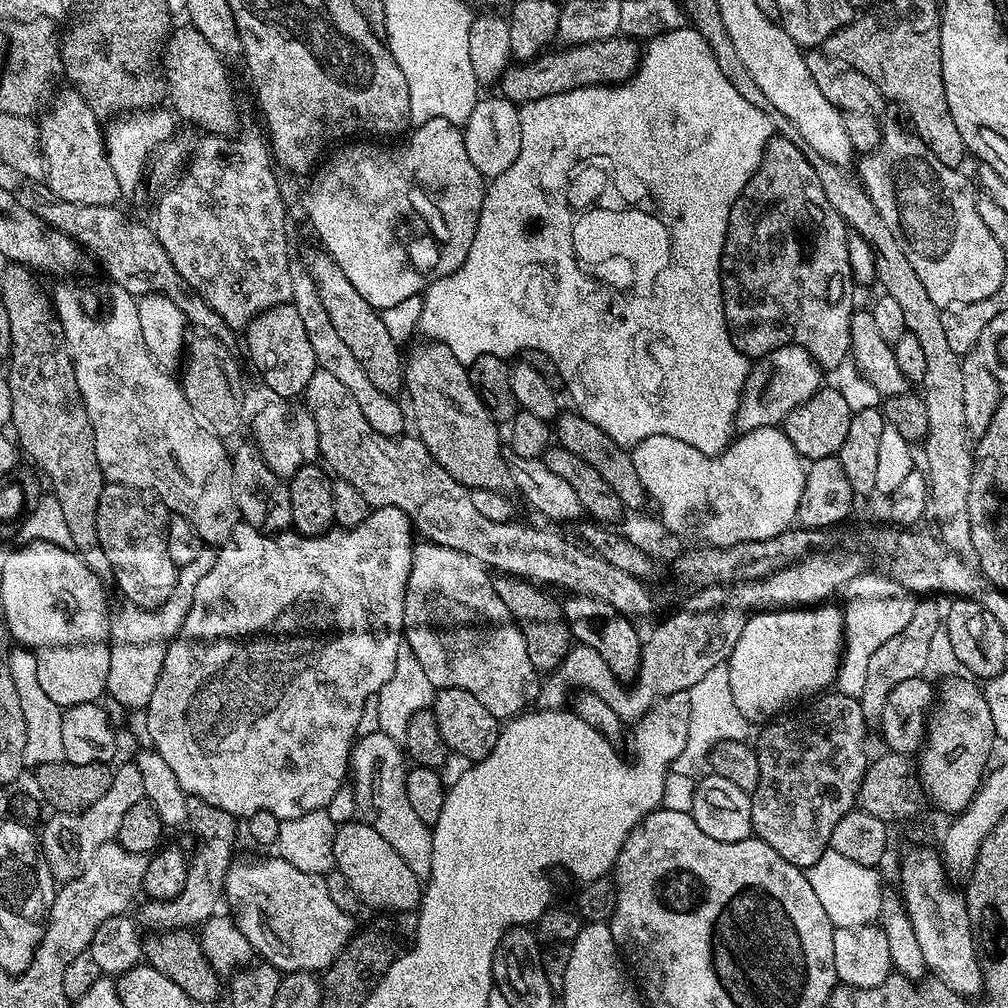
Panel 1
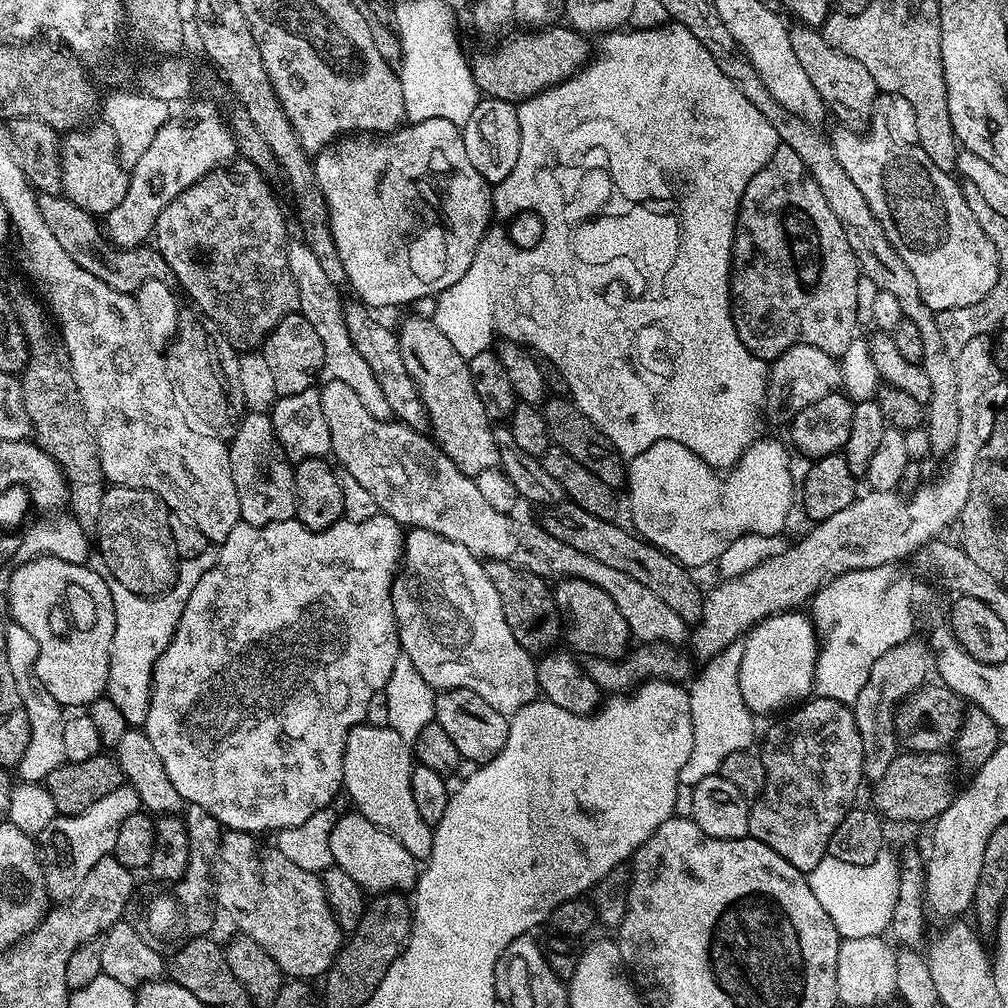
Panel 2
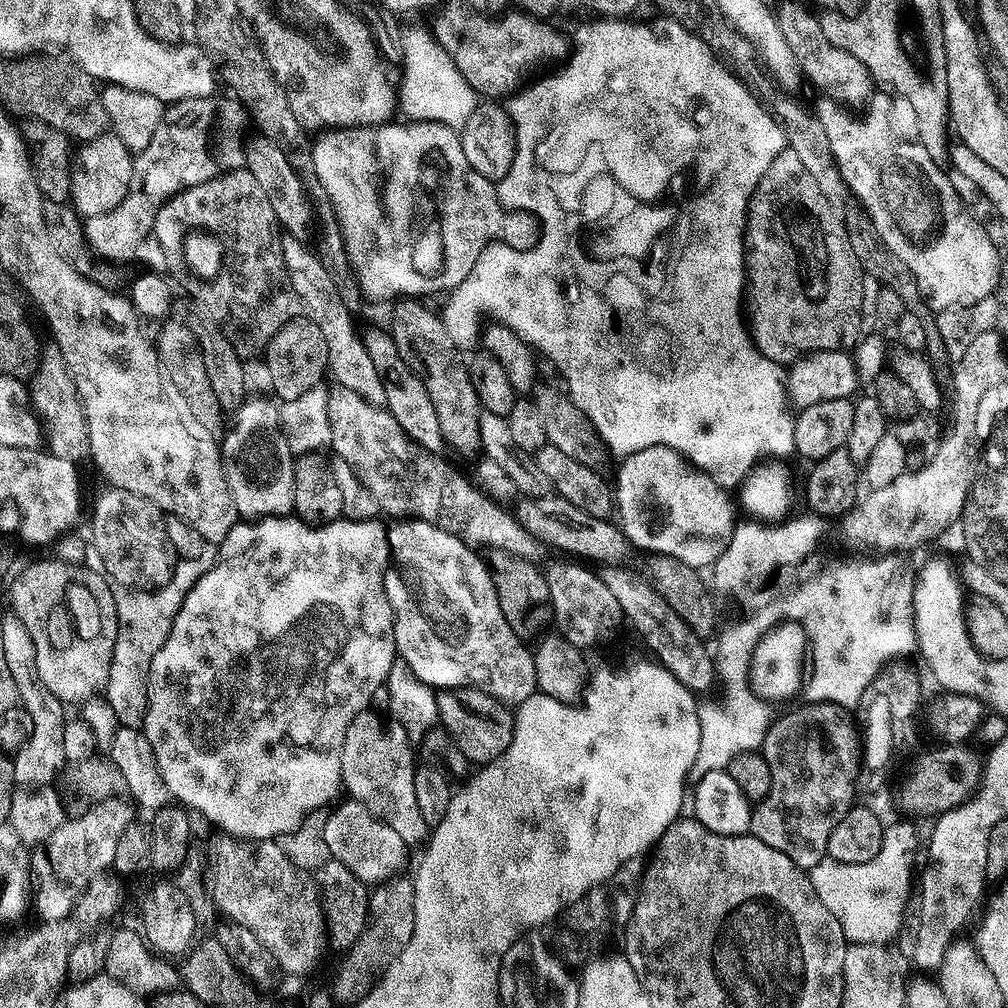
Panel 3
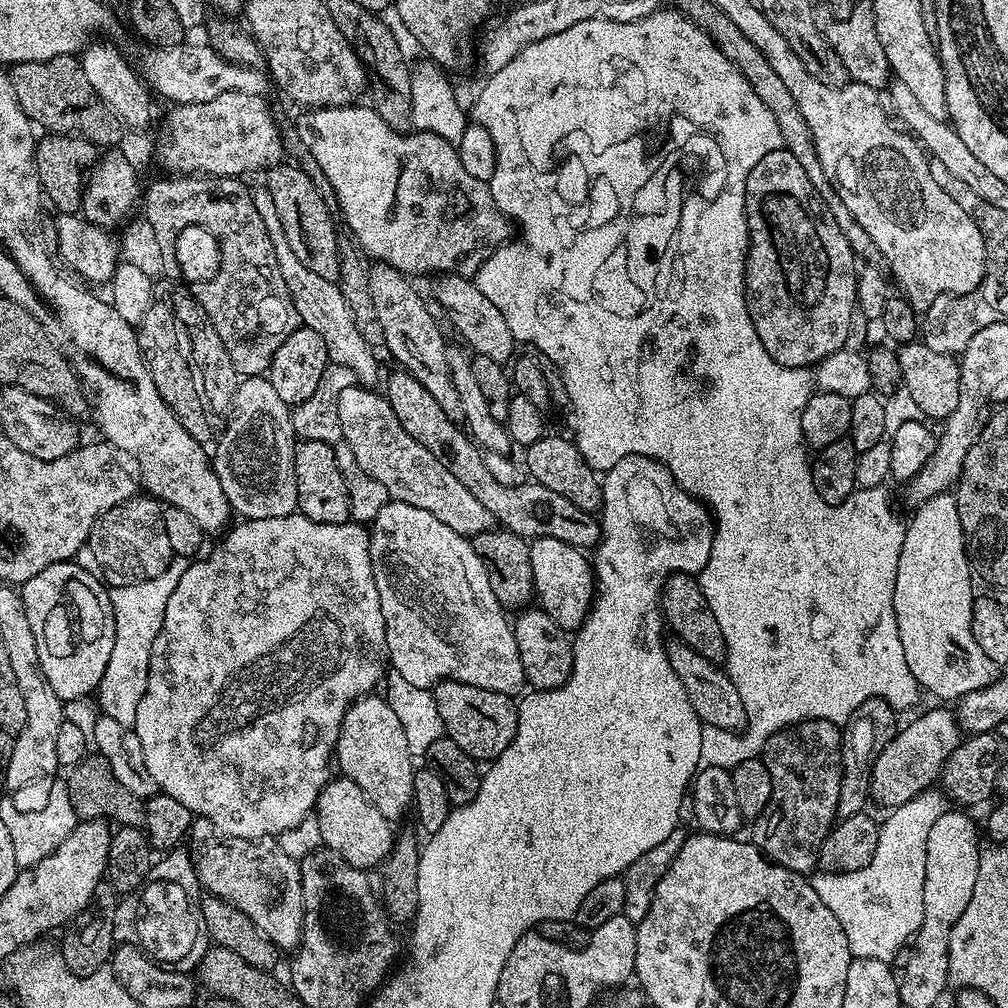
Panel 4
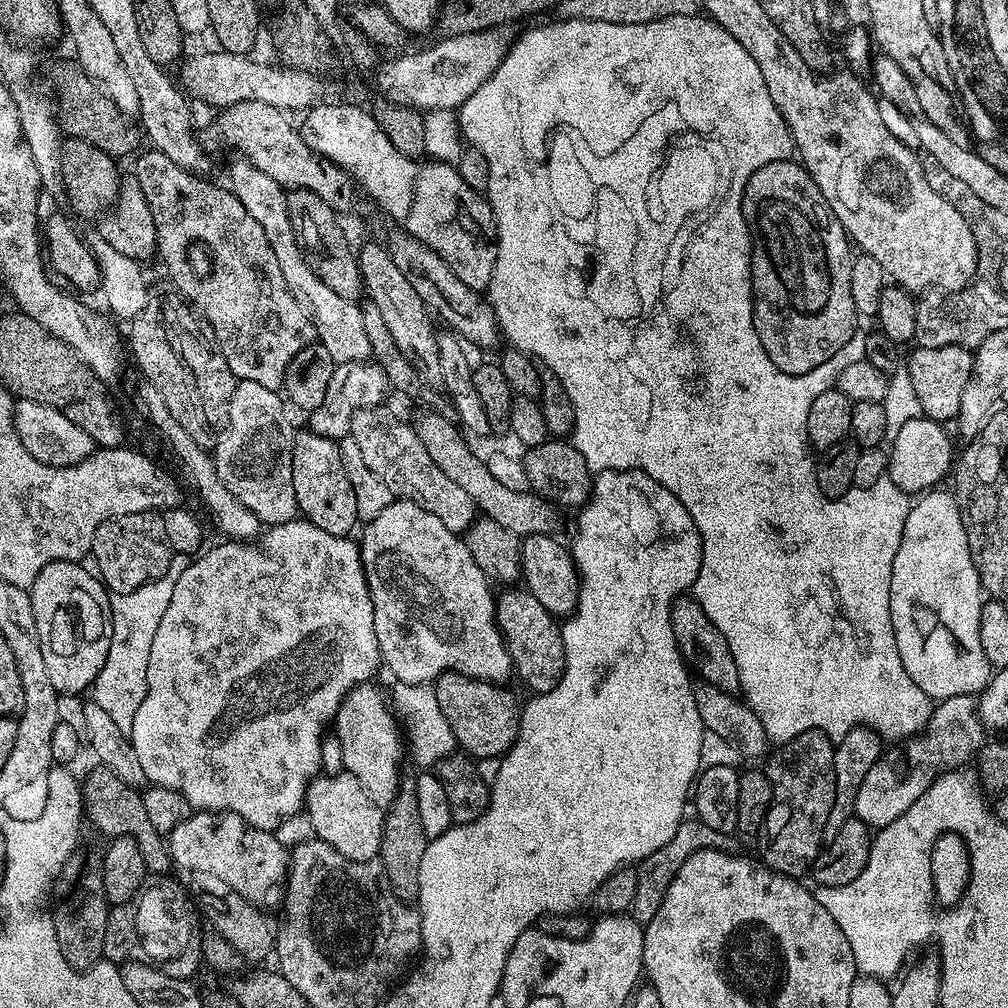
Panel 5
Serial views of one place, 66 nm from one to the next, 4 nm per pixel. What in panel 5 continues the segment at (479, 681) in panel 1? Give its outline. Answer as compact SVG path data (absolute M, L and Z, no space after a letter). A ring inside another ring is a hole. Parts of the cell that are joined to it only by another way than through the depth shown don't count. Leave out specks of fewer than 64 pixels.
M399 498L393 499L392 504L386 506L386 510L382 510L382 514L378 514L378 518L367 521L363 528L364 537L359 537L358 540L360 557L370 590L370 598L374 602L374 634L378 634L378 646L383 667L389 668L396 675L395 679L401 684L427 684L435 681L436 677L441 676L443 672L457 672L466 674L470 678L489 680L492 684L504 684L507 681L507 676L513 675L514 669L512 658L508 653L508 643L505 642L504 635L500 633L500 628L496 624L494 592L488 589L490 581L478 566L478 562L474 562L463 539L457 533L446 530L446 526L442 526L442 522L438 522L438 518L434 514L430 514L430 510L422 510L422 506Z

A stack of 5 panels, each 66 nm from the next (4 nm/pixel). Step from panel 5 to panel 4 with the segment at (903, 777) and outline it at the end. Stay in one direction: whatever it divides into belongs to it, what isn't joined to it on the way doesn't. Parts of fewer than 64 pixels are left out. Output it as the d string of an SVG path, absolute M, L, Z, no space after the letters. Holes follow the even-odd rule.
M948 706L932 708L917 720L901 727L888 745L878 754L869 778L869 794L873 805L881 804L884 810L895 810L910 803L915 796L927 792L941 779L944 763L954 754L962 741L960 721Z

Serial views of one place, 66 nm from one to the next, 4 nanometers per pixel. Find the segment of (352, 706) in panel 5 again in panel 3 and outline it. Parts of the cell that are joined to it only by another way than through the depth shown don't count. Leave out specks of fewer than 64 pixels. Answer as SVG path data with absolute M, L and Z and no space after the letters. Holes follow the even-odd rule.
M375 710L359 712L346 726L346 739L342 742L342 766L340 779L342 788L351 799L357 800L366 810L370 810L390 830L398 833L405 845L419 845L430 835L428 823L418 811L418 801L414 795L414 774L418 767L418 756L414 751L414 741L397 720L379 716Z

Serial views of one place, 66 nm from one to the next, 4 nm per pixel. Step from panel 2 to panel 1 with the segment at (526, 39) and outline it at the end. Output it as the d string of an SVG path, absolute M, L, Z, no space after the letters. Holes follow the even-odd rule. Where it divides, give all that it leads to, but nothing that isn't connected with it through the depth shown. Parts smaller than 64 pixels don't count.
M623 34L614 35L609 40L595 40L589 44L574 44L561 49L561 52L548 50L531 62L516 62L509 66L498 84L504 99L523 106L538 98L572 93L579 88L589 88L595 84L618 84L631 77L640 65L642 55L641 45Z

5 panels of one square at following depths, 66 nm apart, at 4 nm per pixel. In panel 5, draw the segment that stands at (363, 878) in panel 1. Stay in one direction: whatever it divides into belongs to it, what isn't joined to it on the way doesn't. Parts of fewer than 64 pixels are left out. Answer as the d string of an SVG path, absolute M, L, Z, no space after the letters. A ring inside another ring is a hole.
M337 771L337 776L321 774L312 781L304 799L304 808L313 824L315 839L329 844L338 854L354 862L366 862L379 857L384 833L384 812L368 797L366 790L349 772Z

